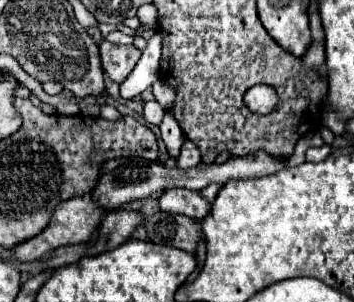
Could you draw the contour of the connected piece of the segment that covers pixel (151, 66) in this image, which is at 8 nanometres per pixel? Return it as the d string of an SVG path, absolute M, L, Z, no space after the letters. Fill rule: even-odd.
M159 31L149 39L149 45L143 51L139 63L135 65L131 75L121 83L119 95L123 99L137 97L139 93L143 93L147 87L151 87L159 79L159 59L162 56L162 40L162 34Z

